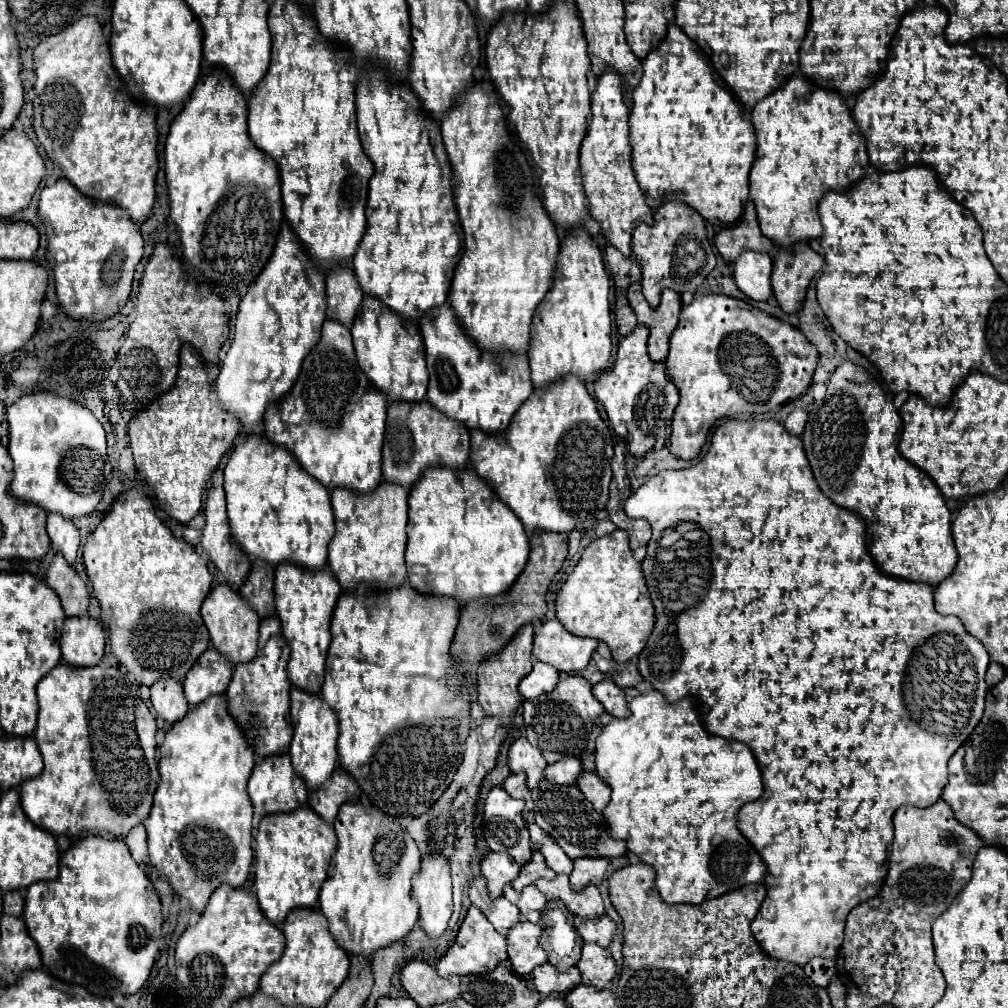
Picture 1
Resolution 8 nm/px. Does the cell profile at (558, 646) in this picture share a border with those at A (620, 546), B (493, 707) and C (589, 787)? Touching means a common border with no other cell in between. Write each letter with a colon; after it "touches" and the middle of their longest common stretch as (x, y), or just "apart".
A: touches (574, 633)
B: touches (532, 644)
C: apart

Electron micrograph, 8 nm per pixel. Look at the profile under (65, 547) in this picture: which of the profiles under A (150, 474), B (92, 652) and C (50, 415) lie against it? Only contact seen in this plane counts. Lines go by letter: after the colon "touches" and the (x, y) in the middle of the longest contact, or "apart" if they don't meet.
A: apart
B: apart
C: touches (62, 516)

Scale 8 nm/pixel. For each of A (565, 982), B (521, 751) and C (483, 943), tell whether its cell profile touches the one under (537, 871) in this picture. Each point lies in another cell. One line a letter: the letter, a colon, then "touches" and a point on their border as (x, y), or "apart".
A: apart
B: apart
C: apart

